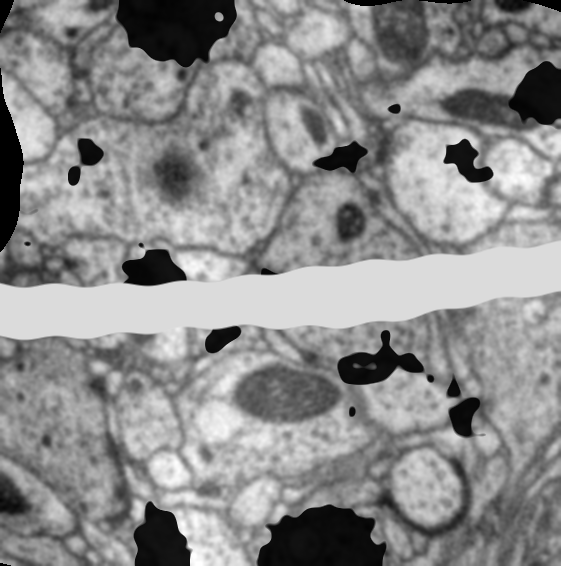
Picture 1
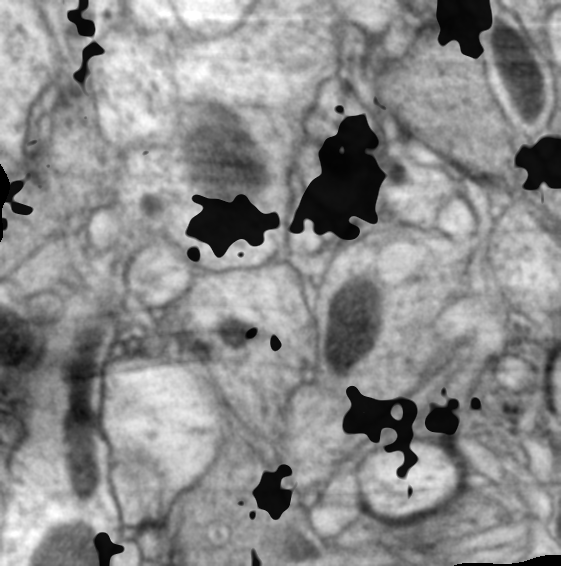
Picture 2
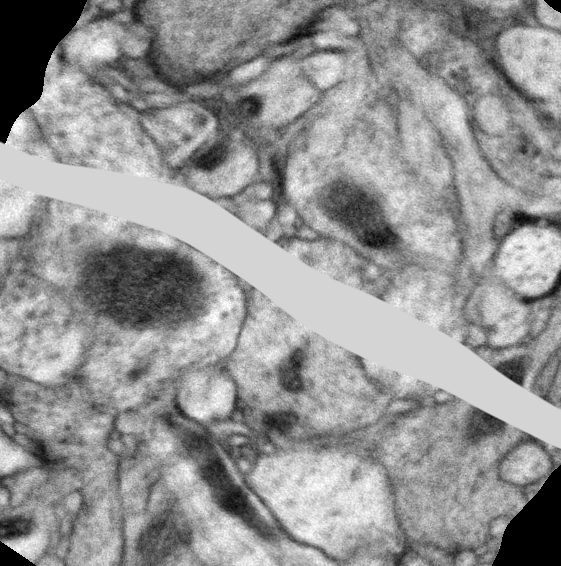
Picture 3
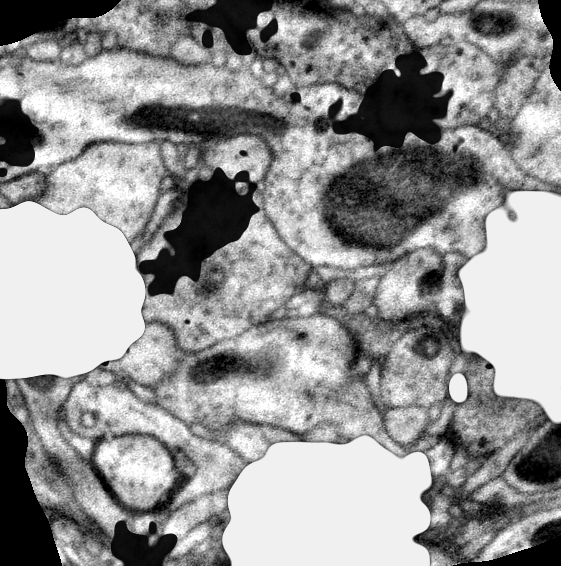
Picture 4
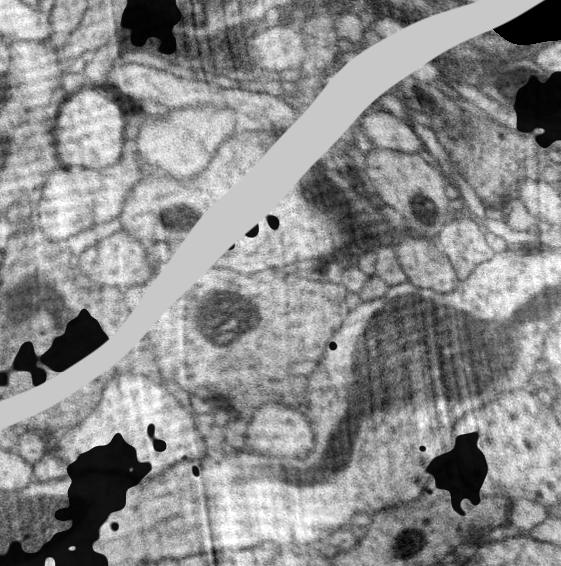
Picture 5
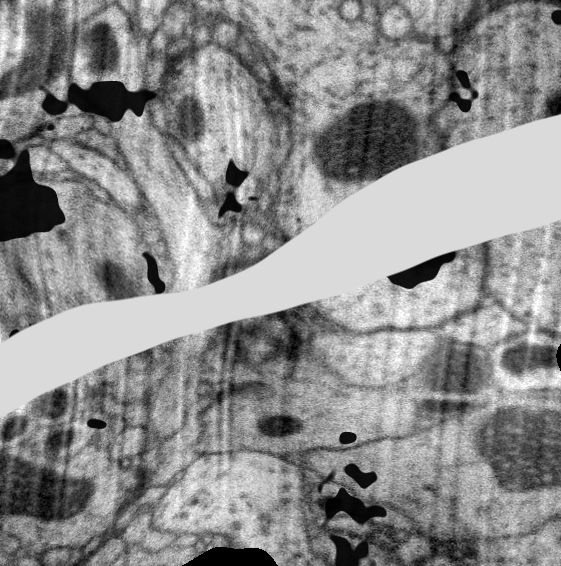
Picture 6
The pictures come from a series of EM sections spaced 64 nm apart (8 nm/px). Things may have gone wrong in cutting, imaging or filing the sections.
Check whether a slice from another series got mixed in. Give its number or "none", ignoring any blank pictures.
6

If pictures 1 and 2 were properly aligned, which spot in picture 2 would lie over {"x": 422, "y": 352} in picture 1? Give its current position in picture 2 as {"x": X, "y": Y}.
{"x": 277, "y": 431}

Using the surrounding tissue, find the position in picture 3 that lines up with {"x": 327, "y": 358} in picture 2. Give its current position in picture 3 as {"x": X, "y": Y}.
{"x": 368, "y": 243}

